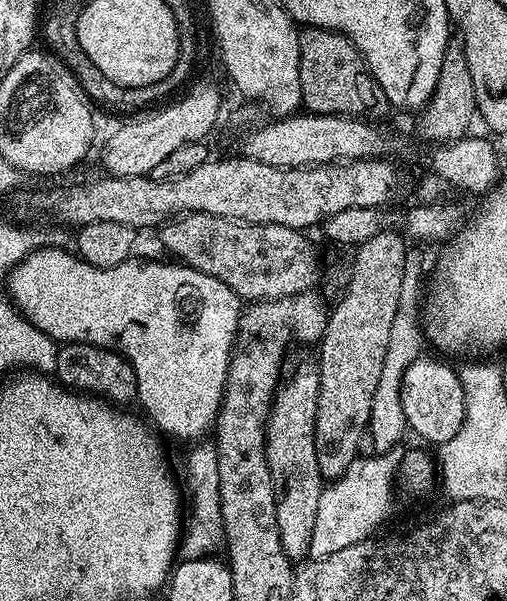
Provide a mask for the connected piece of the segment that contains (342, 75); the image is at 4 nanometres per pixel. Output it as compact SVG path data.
M302 27L300 41L300 89L302 107L312 115L350 115L353 119L382 121L391 110L384 89L372 77L352 41L339 31L323 27Z

